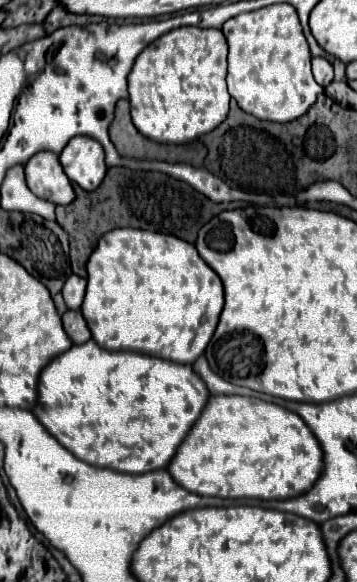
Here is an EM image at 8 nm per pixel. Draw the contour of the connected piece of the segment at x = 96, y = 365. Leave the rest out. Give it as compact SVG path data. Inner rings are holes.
M89 340L55 356L39 376L39 402L33 414L79 460L127 474L143 474L167 468L189 428L199 420L211 392L193 372L193 366L177 364L141 352L109 352Z

